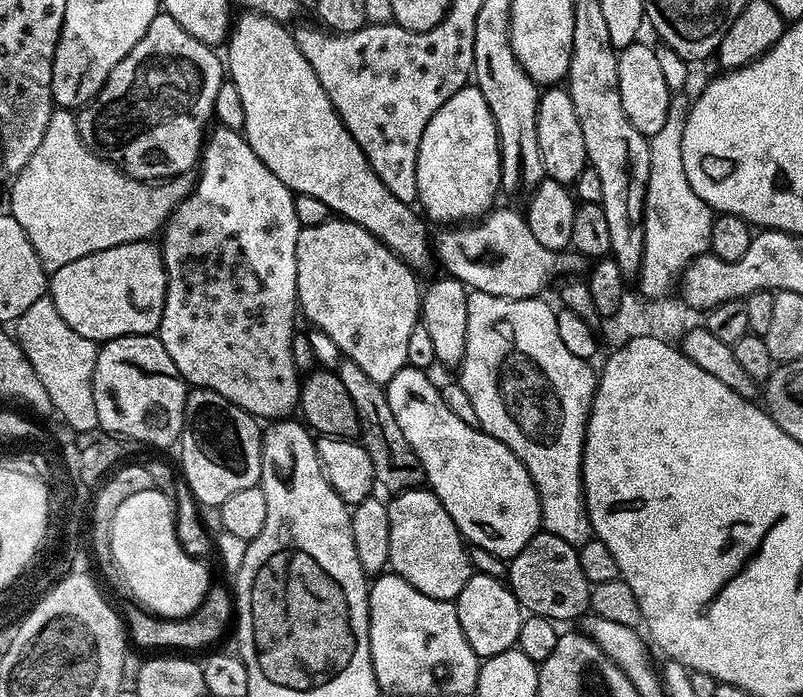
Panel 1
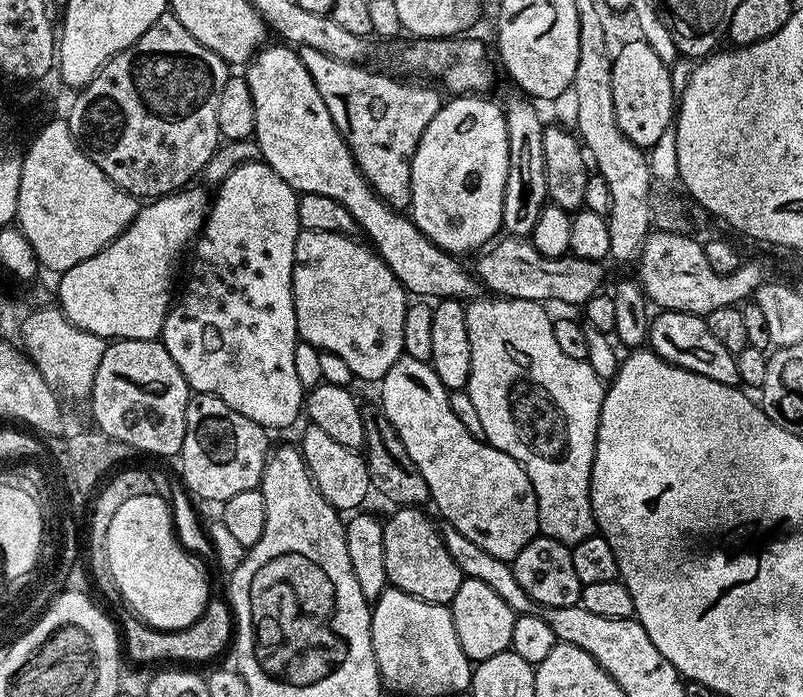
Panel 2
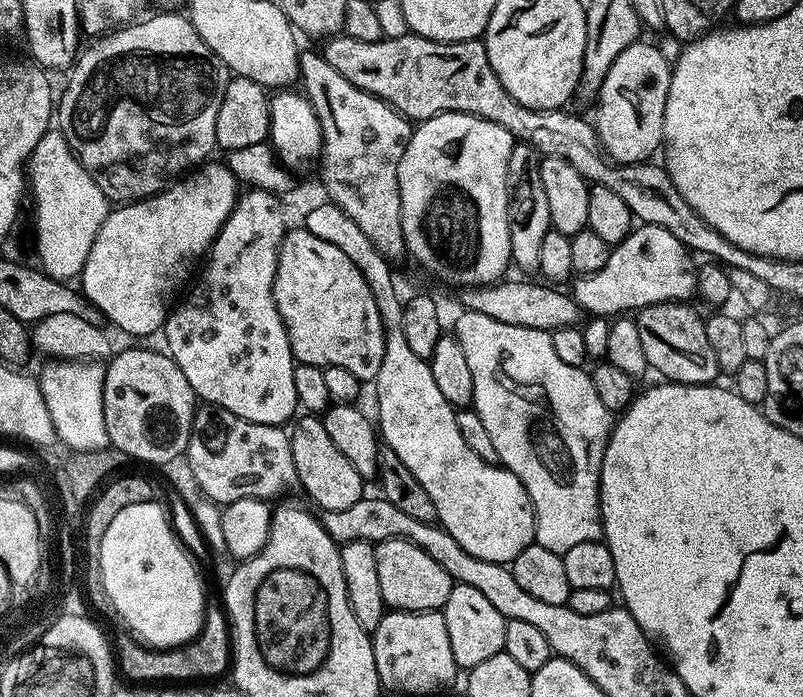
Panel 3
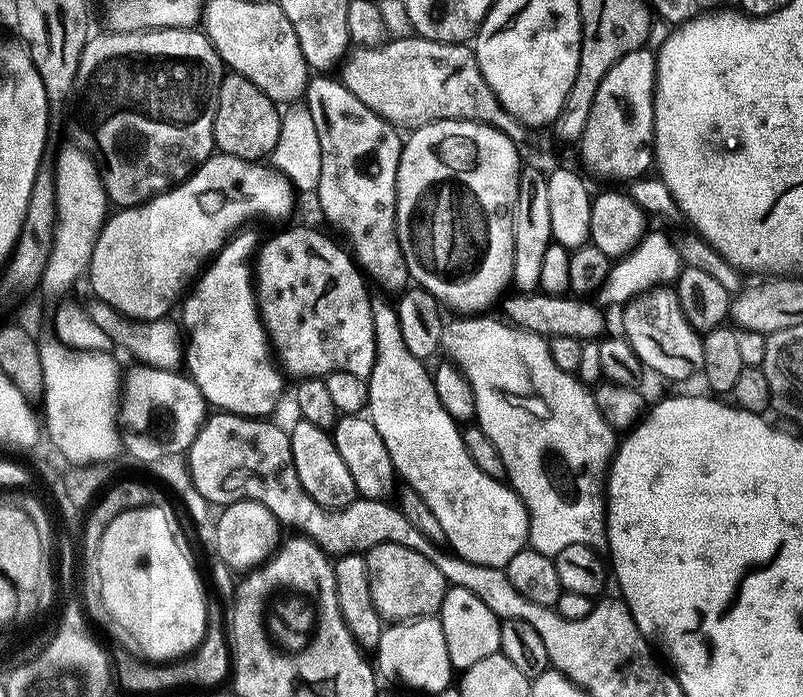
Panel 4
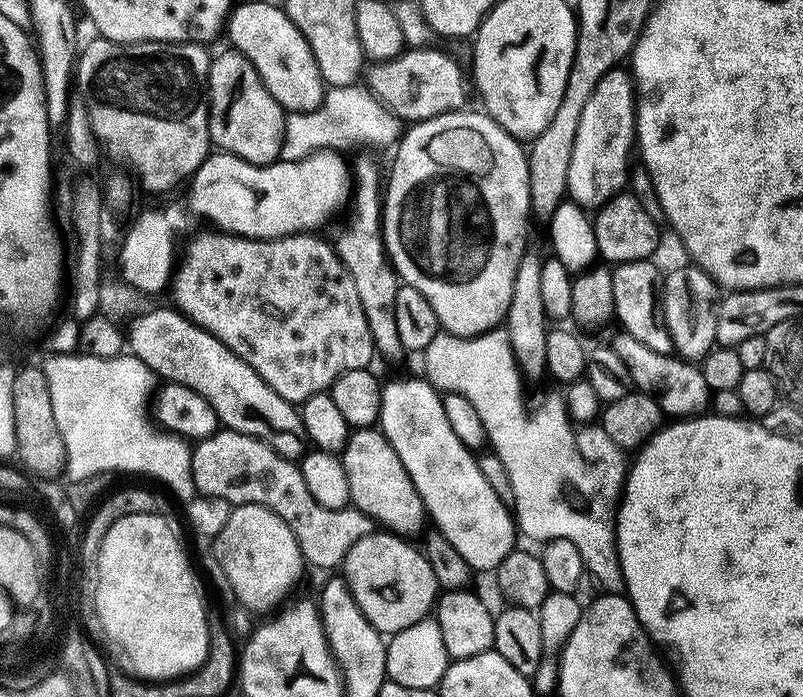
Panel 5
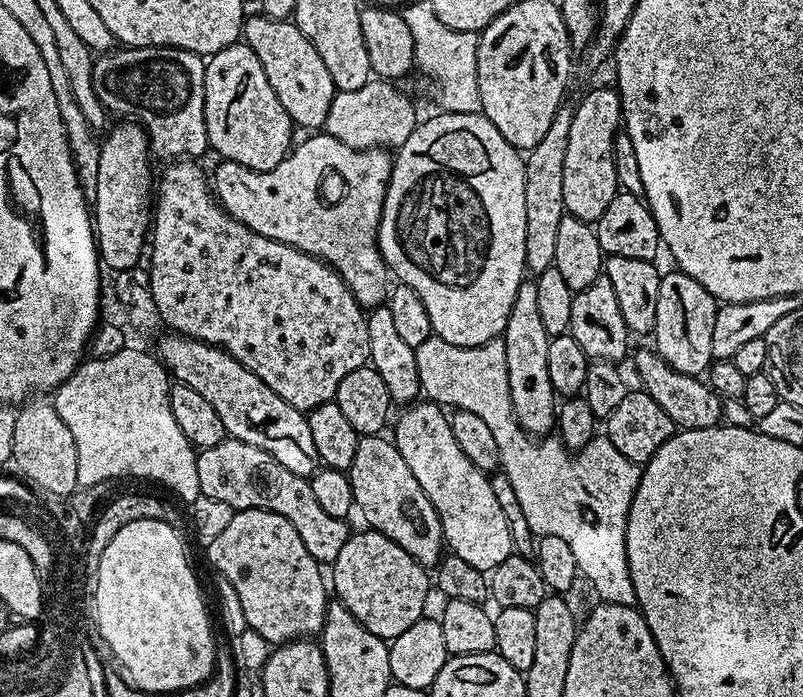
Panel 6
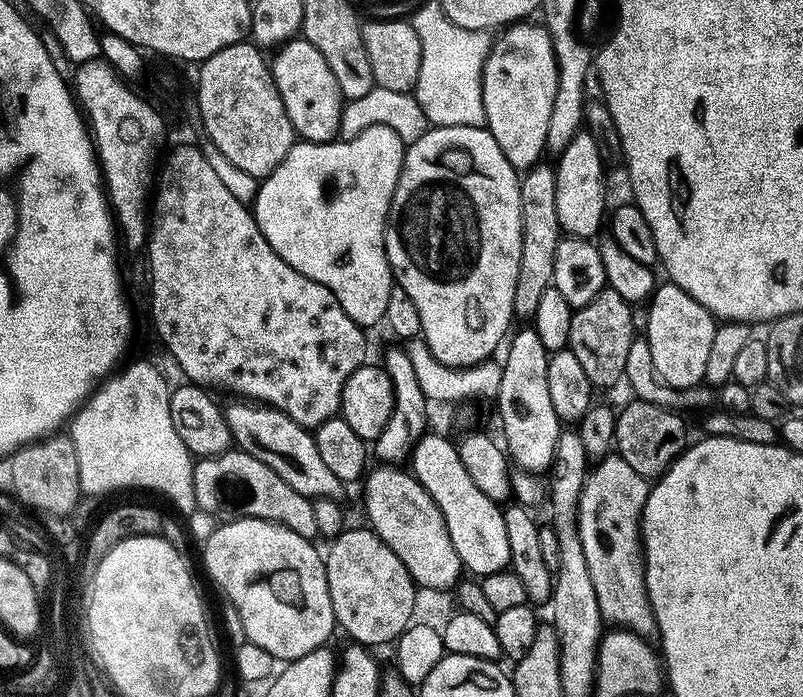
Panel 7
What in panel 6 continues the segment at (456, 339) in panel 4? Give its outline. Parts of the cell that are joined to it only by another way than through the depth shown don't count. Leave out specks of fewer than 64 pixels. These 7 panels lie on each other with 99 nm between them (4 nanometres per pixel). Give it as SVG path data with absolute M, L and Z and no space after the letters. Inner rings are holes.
M432 335L417 346L416 357L420 391L431 403L441 406L456 404L452 406L459 410L470 410L470 414L478 414L478 418L482 418L482 422L486 422L494 434L494 439L498 441L500 468L506 478L510 478L510 486L522 506L522 514L526 514L526 522L530 522L533 537L564 539L574 554L574 562L578 562L579 575L592 583L593 590L600 595L603 603L635 605L634 582L630 582L626 558L626 522L636 488L640 485L641 465L618 454L618 449L607 438L594 438L575 458L559 439L544 438L533 442L528 433L520 429L516 415L512 413L503 339L497 338L473 348L459 348Z

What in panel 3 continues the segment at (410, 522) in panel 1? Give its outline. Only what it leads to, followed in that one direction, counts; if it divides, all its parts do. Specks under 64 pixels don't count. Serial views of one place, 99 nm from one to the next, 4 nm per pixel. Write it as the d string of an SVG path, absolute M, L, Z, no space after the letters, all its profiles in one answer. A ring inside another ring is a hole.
M401 536L381 540L376 544L376 557L382 598L389 609L400 612L435 612L443 609L446 598L450 598L454 581L422 546Z

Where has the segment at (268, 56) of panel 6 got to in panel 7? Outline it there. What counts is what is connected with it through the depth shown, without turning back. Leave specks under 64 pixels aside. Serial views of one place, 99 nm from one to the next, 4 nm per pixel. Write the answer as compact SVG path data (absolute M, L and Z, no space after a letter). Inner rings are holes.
M293 38L287 44L280 45L273 56L276 57L270 60L272 77L297 137L301 141L312 140L316 144L337 139L342 97L338 82L334 82L334 73L330 66L326 66L326 58L322 58L322 54L318 54L318 50L314 50L314 46L303 38Z

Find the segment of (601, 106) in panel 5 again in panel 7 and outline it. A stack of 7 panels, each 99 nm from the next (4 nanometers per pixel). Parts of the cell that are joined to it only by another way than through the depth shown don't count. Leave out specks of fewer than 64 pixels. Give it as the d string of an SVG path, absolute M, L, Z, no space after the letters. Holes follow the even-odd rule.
M579 131L570 144L562 150L554 167L558 182L558 222L561 233L581 238L595 237L595 232L603 224L605 227L606 224L606 208L604 212L604 171L606 171L606 165L604 159L598 154L598 142L592 137L591 132Z

